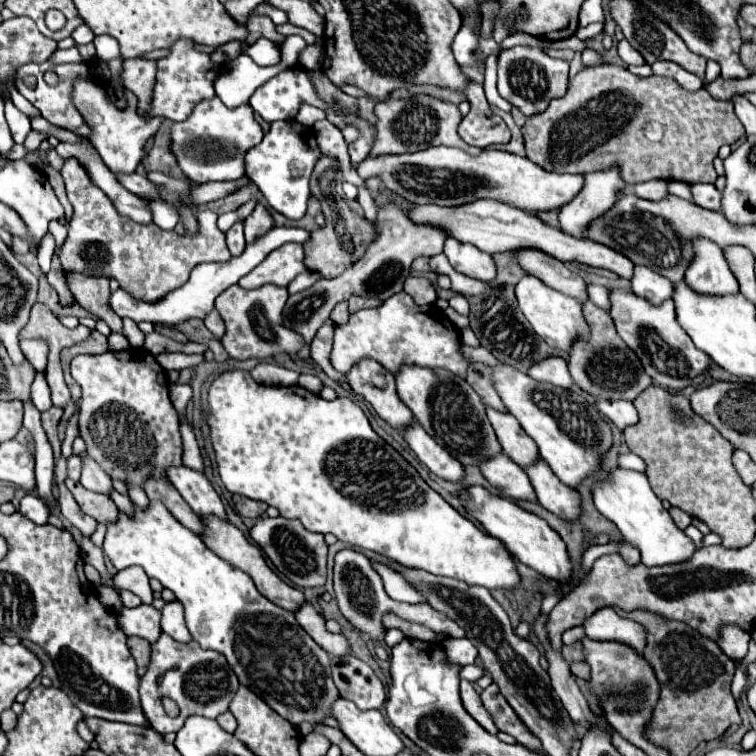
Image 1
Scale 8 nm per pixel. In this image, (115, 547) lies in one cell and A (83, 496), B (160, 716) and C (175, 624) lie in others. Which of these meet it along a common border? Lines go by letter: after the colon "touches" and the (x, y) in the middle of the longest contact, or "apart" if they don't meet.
A: touches (115, 522)
B: touches (219, 653)
C: touches (185, 618)

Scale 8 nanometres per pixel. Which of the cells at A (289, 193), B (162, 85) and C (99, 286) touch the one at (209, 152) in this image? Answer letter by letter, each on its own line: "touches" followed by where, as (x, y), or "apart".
A: touches (247, 152)
B: touches (193, 109)
C: apart

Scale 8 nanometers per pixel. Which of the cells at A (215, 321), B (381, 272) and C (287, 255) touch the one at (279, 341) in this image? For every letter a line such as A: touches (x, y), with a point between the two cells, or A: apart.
A: touches (223, 322)
B: touches (291, 327)
C: touches (252, 288)

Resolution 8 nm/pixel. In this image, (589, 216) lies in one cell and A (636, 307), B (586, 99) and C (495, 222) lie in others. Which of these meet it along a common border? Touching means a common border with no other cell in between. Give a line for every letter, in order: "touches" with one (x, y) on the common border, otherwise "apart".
A: apart
B: touches (609, 168)
C: touches (570, 235)

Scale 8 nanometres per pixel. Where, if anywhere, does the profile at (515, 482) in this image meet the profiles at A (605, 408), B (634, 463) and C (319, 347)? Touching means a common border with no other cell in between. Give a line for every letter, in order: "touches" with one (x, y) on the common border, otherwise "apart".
A: apart
B: apart
C: apart

